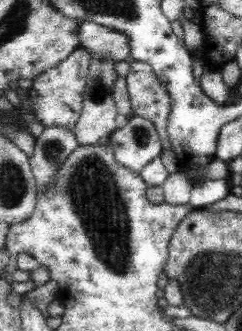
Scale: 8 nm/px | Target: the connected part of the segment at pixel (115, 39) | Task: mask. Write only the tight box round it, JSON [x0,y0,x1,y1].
[80,22,131,61]

